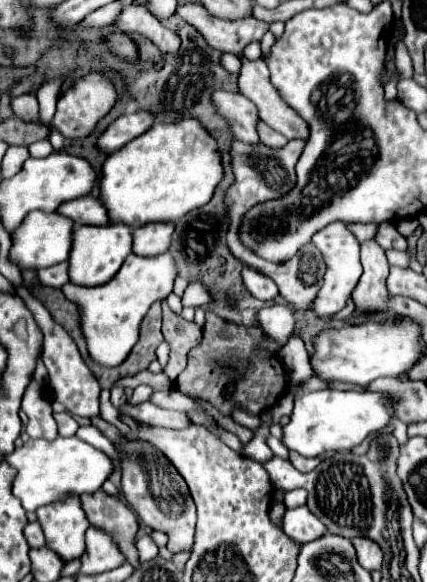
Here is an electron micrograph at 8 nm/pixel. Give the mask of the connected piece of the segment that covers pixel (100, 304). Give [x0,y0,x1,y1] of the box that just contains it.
[61,251,177,367]

